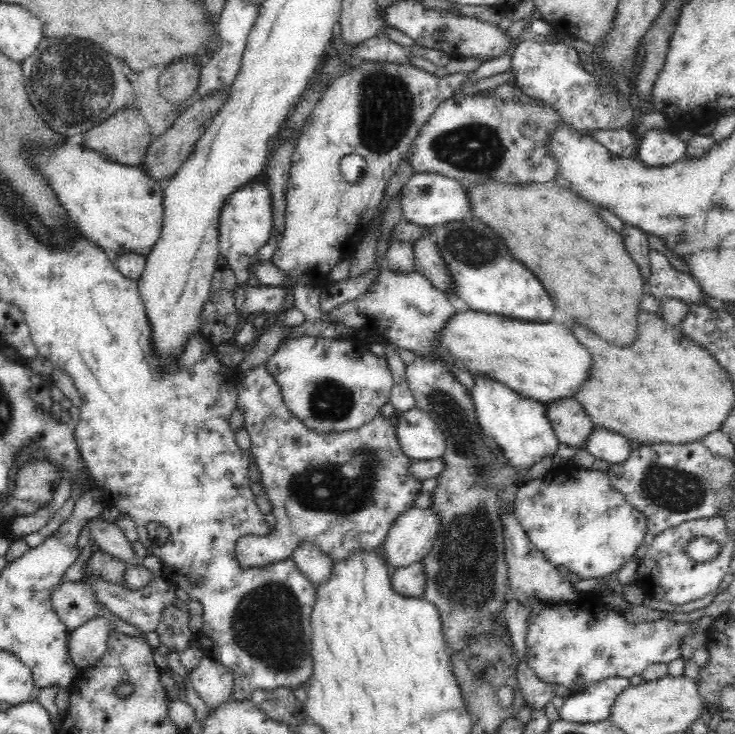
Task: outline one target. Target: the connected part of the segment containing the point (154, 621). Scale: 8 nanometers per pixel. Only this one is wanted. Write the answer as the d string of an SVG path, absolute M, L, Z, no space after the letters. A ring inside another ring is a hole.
M163 574L152 579L144 588L134 591L128 591L123 586L116 585L116 583L112 583L102 577L88 577L88 575L84 575L80 581L93 590L101 604L106 605L118 617L128 622L128 624L132 624L132 626L140 630L141 634L145 635L148 635L148 632L157 630L162 610L177 598L174 593L177 589L176 583L170 581L170 578Z

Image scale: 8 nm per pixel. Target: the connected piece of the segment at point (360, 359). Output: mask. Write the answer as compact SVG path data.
M300 336L284 339L265 362L281 385L286 407L310 429L357 429L372 420L390 402L393 373L385 358L372 353L367 344L343 338Z

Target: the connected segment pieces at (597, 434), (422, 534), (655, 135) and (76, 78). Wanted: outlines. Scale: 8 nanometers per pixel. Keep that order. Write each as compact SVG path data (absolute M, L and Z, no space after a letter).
M594 426L592 431L593 434L583 448L590 451L596 460L606 460L611 465L622 464L630 456L631 442L622 434L609 432L609 430L598 426Z
M410 508L398 516L381 545L391 568L422 561L432 550L441 532L441 517L436 509Z
M654 128L640 135L635 157L650 168L662 167L682 160L686 156L686 148L687 143L678 135Z
M70 36L43 37L33 55L21 62L25 89L31 105L60 136L70 144L77 144L82 135L94 125L100 124L119 109L134 107L131 82L122 69L123 62L88 39Z

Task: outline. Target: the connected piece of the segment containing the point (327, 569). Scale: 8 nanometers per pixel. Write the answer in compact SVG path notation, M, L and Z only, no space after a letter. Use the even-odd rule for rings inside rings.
M300 543L291 557L312 585L319 585L330 576L333 560L314 543Z

